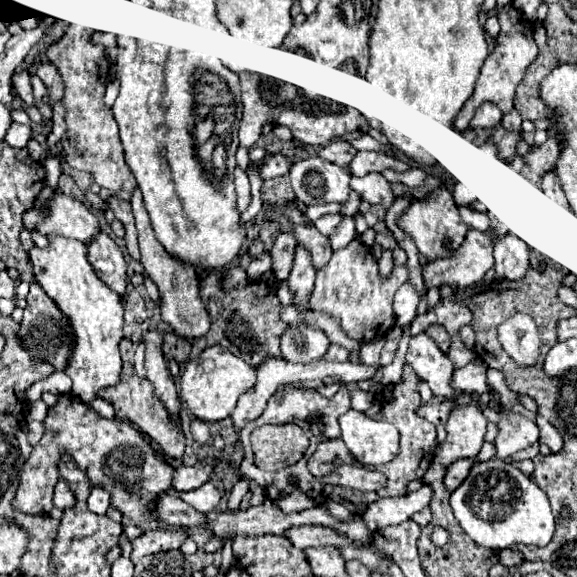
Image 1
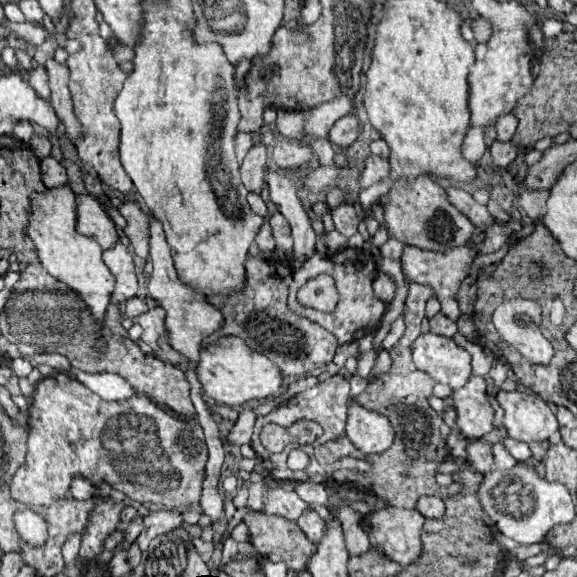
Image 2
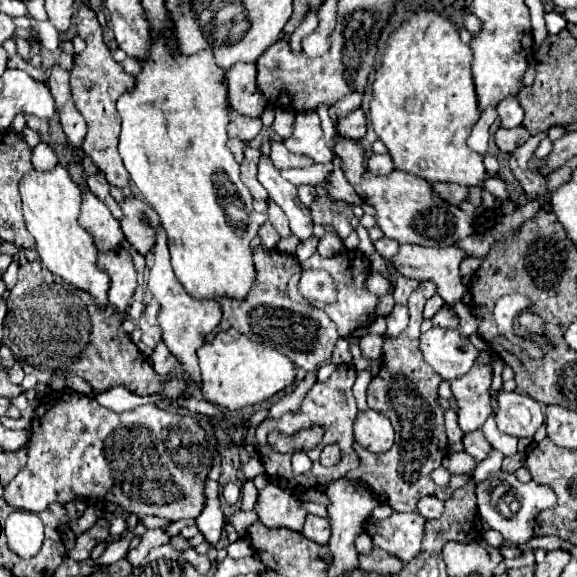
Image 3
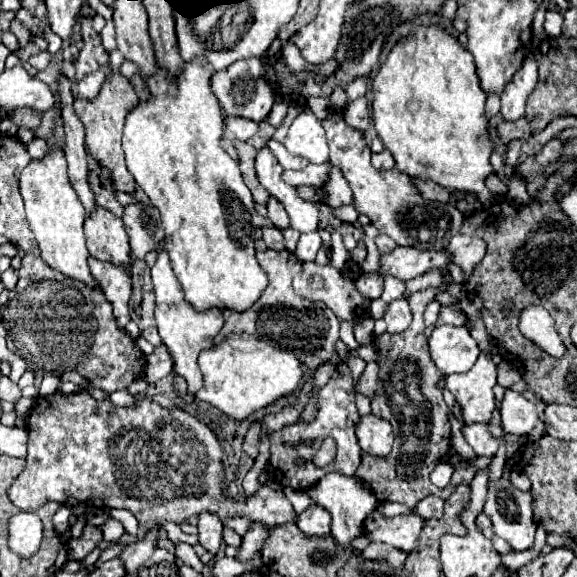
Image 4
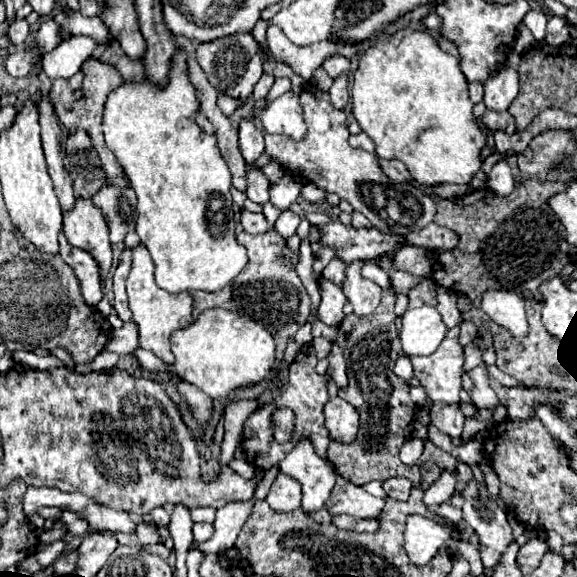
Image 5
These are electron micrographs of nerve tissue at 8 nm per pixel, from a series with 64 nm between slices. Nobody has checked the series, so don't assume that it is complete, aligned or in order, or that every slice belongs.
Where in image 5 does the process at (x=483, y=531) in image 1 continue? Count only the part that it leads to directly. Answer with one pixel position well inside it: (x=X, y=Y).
(x=488, y=520)

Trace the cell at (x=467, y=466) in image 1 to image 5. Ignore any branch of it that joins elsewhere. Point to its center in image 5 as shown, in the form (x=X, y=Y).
(x=448, y=419)

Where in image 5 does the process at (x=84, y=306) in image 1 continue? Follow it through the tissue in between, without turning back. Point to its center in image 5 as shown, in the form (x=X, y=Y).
(x=28, y=190)

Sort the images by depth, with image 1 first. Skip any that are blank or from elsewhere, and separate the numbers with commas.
1, 2, 3, 4, 5

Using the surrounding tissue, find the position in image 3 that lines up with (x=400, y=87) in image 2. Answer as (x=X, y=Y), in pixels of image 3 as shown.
(x=404, y=90)

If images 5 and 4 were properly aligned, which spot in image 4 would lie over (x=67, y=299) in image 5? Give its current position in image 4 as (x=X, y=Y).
(x=94, y=321)

